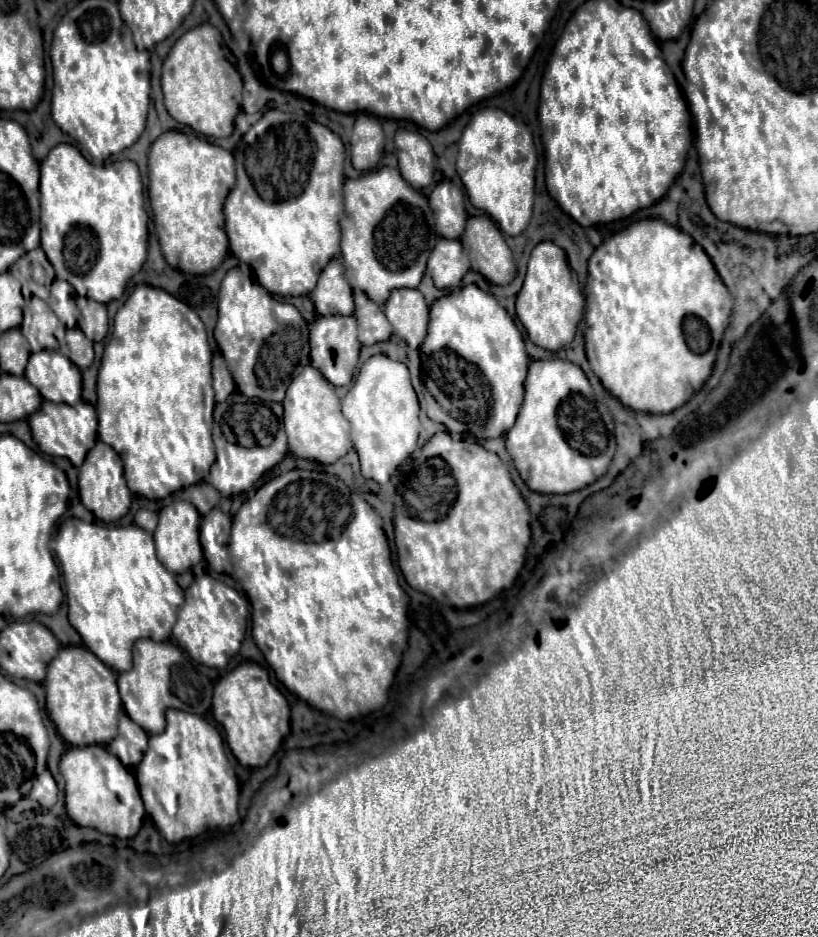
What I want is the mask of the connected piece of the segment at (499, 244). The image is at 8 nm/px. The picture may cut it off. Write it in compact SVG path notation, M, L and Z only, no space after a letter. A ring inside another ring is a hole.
M471 216L461 242L469 250L473 268L491 284L505 286L513 280L513 254L505 244L501 230L489 216Z

